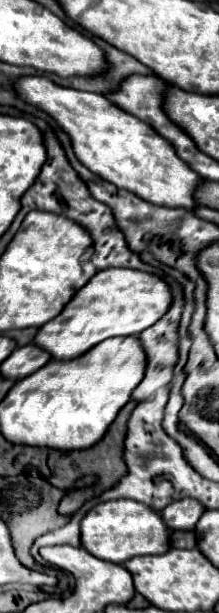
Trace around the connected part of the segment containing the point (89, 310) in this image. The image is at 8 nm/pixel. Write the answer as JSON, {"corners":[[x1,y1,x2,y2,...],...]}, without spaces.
{"corners":[[105,268,71,298,57,318,39,328,35,344,47,348,57,360,71,360,107,338,139,336,169,310,171,302,171,286,161,276,131,268]]}

